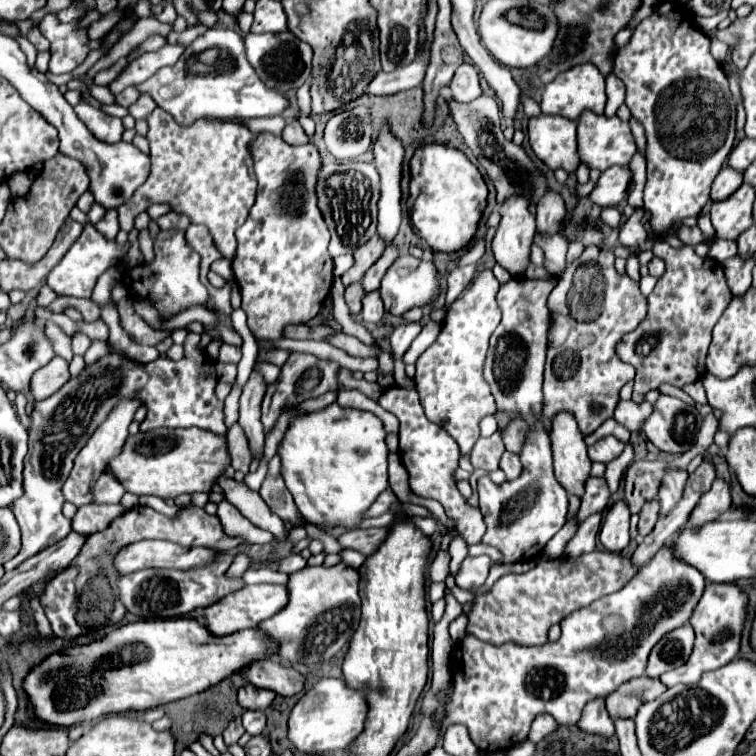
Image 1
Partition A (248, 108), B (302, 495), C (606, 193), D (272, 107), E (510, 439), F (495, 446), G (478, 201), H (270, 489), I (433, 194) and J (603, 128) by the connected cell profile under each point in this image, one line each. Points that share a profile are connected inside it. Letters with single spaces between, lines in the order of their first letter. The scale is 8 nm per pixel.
A D
B
C
E
F
G I
H
J

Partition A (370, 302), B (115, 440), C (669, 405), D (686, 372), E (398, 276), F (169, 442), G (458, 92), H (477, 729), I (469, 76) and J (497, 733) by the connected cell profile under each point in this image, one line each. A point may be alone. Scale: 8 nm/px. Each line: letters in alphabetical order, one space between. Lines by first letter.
A
B
C
D
E
F
G I
H J

